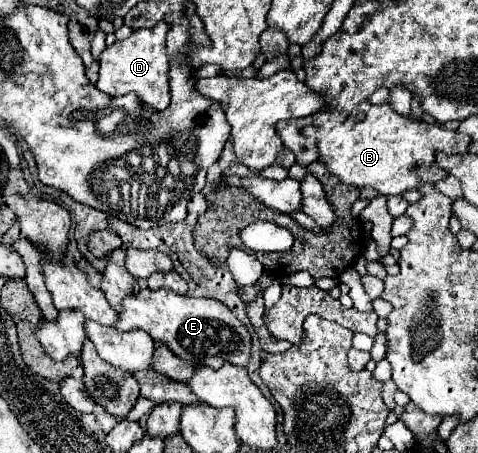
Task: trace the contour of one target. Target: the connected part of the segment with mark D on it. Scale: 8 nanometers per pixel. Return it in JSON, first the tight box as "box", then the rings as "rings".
{"box":[96,22,170,112],"rings":[[[158,22],[154,28],[140,28],[130,34],[130,38],[122,42],[114,42],[104,48],[100,56],[100,78],[96,88],[106,92],[108,96],[124,96],[128,92],[136,92],[142,104],[160,112],[168,108],[168,56],[164,48],[164,38],[170,26],[166,22]]]}

